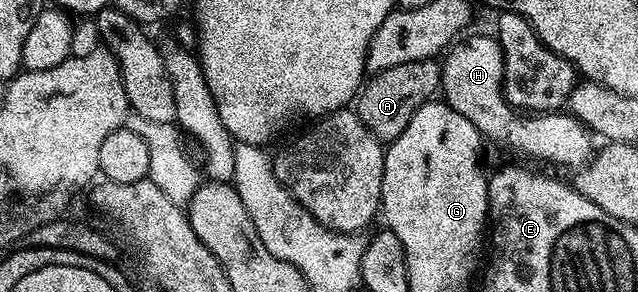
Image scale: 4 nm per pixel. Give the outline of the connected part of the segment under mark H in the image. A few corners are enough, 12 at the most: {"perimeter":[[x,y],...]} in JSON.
{"perimeter":[[468,35],[444,52],[439,88],[486,140],[584,167],[588,126],[524,123],[505,100],[503,49]]}

